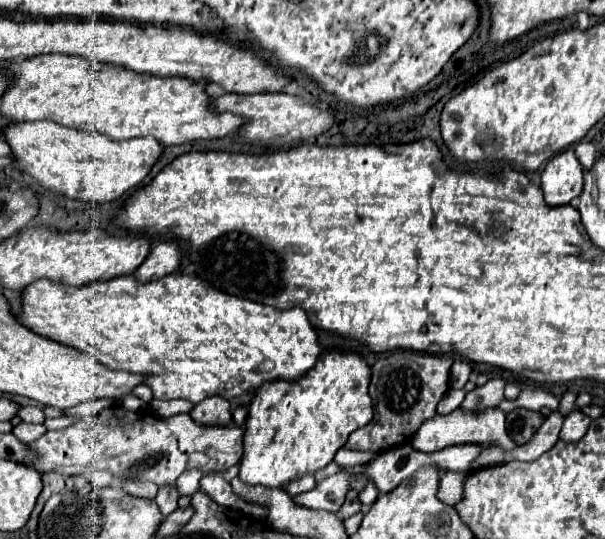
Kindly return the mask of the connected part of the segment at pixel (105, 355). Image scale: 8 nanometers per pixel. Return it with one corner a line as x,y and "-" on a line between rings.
170,274
148,284
138,282
134,276
120,276
80,288
38,280
28,288
28,292
22,292
22,304
24,314
20,322
24,322
32,332
86,352
110,370
144,376
144,384
152,388
152,394
158,400
182,398
198,404
204,398
222,396
232,404
248,406
264,382
296,382
316,366
324,352
318,342
318,334
310,326
302,308
278,310
258,302
248,302
244,298
224,294
196,276
184,274

